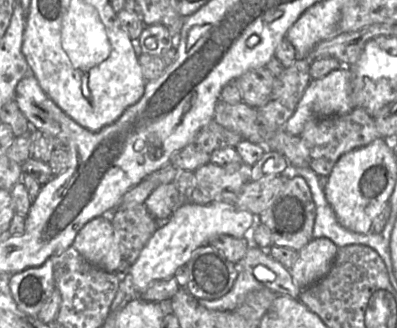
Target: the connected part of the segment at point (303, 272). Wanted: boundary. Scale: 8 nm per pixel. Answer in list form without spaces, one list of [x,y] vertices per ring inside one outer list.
[[[312,238],[288,269],[294,282],[302,289],[324,277],[332,266],[337,248],[328,238]]]

